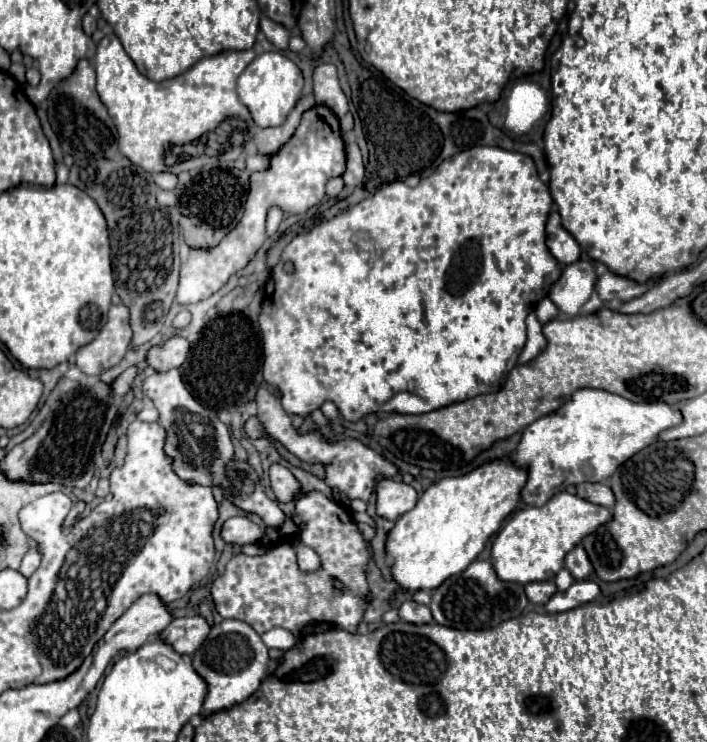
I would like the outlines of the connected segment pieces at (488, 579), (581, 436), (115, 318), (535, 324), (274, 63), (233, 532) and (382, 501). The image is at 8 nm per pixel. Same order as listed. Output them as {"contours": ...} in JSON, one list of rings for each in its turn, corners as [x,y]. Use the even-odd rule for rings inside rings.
{"contours":[[[[476,560],[464,572],[450,576],[438,588],[432,590],[430,610],[434,620],[442,626],[458,628],[458,630],[464,630],[464,628],[482,630],[482,628],[494,628],[504,620],[520,616],[526,604],[528,604],[528,598],[524,594],[522,584],[498,580],[494,568],[490,568],[490,562]]],[[[594,388],[576,390],[568,402],[556,412],[532,422],[516,448],[516,464],[530,468],[522,498],[530,506],[542,506],[554,496],[554,486],[564,482],[606,482],[614,470],[624,464],[634,452],[652,444],[660,432],[682,422],[676,406],[666,402],[638,404],[618,394]]],[[[112,306],[108,312],[108,322],[102,326],[98,336],[76,350],[76,366],[88,374],[98,376],[112,366],[116,366],[130,346],[130,324],[128,324],[128,308]]],[[[534,312],[528,314],[526,326],[528,326],[528,340],[526,340],[524,350],[520,352],[518,364],[530,362],[530,360],[532,360],[534,356],[538,356],[538,354],[542,352],[542,348],[546,346],[546,338],[544,338],[544,334],[542,334],[542,324],[540,324],[538,318],[534,316]]],[[[272,50],[256,56],[238,76],[238,96],[242,104],[248,106],[254,122],[260,128],[280,126],[290,114],[290,110],[294,108],[296,100],[302,96],[302,84],[304,82],[302,82],[300,68],[284,54]]],[[[234,516],[224,522],[222,538],[230,544],[258,544],[266,536],[266,530],[260,528],[256,522],[252,522],[246,516]]],[[[384,478],[376,484],[376,514],[386,520],[396,520],[414,508],[418,500],[416,490],[410,484]]]]}

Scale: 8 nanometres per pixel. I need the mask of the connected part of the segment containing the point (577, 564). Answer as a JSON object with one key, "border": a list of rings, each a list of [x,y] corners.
{"border":[[[576,546],[574,550],[570,550],[564,558],[564,566],[570,570],[570,574],[576,578],[576,580],[584,580],[592,574],[592,564],[584,552],[582,546]]]}

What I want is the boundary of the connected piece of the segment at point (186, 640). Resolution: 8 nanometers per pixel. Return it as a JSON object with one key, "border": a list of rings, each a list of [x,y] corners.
{"border":[[[200,614],[174,618],[166,630],[166,642],[172,644],[176,652],[192,654],[206,640],[208,632],[210,632],[210,626],[206,618]]]}

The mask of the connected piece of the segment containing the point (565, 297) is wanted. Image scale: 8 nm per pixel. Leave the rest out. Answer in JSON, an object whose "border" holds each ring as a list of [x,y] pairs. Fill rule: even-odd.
{"border":[[[578,260],[564,268],[560,280],[550,290],[550,300],[568,316],[576,316],[580,308],[588,302],[596,284],[594,264],[588,260]]]}

